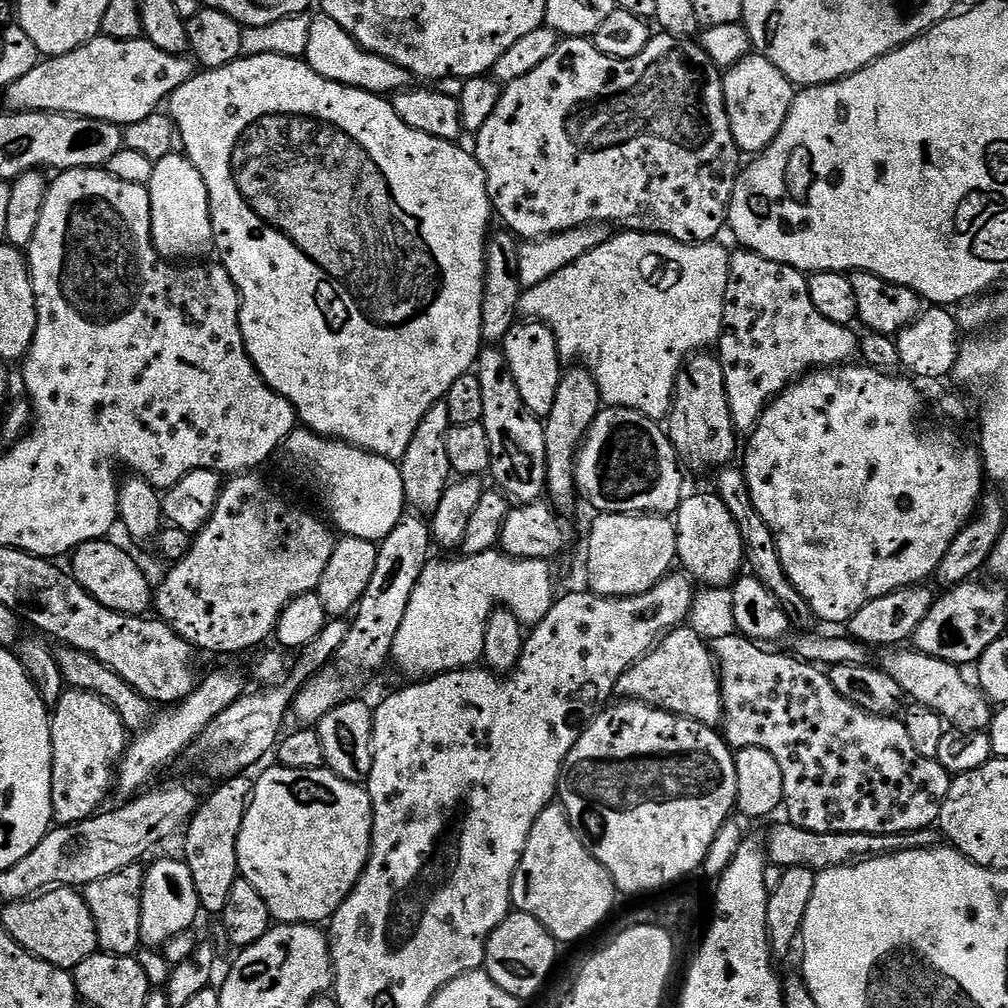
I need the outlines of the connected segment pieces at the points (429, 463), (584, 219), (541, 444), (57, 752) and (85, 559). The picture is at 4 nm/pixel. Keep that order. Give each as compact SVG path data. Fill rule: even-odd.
M443 402L435 404L422 418L422 422L418 422L418 430L414 430L414 438L410 438L410 446L406 446L406 454L398 462L404 498L413 513L431 514L438 510L438 502L442 502L442 494L447 490L453 475L450 458L446 458L446 438L451 427L453 425L446 406Z
M667 34L653 35L649 40L646 50L642 50L642 54L638 54L629 60L615 60L606 54L602 54L594 47L591 39L588 38L564 38L559 41L554 50L554 54L550 54L550 58L546 58L546 62L542 62L542 66L538 66L535 70L530 70L530 74L526 74L522 78L518 78L514 83L507 85L501 91L498 98L498 106L494 106L494 114L490 114L490 119L486 122L486 126L482 126L482 130L475 133L476 148L474 147L474 155L476 160L482 166L482 170L486 174L486 186L488 187L488 197L492 203L493 213L497 217L504 219L503 227L511 232L517 238L523 238L525 241L541 240L544 236L556 236L560 232L565 232L571 228L582 228L586 224L607 224L615 226L617 229L627 230L629 232L656 232L660 236L669 236L683 244L707 244L715 241L716 236L726 228L728 219L728 203L732 197L732 191L736 185L736 178L742 171L742 153L738 145L734 142L734 134L730 130L730 118L726 114L726 106L724 105L724 82L722 79L721 69L716 67L716 63L706 54L706 50L701 48L699 43L692 38L681 38L678 36L669 36Z
M485 347L476 360L475 371L482 382L482 423L486 442L490 444L490 476L496 479L495 487L517 505L539 501L546 492L546 438L541 417L535 416L526 402L522 402L522 394L518 394L518 386L508 373L508 363L499 347Z
M66 690L51 709L52 818L57 825L91 820L101 811L108 790L114 786L114 769L124 755L130 736L122 718L92 692Z
M111 539L91 540L82 545L71 553L72 568L70 567L70 575L77 580L82 587L93 596L98 602L102 602L102 606L106 606L110 610L118 610L127 616L145 615L153 607L154 604L154 588L150 583L148 585L148 576L140 569L140 564L128 552L123 552L116 544L111 544Z

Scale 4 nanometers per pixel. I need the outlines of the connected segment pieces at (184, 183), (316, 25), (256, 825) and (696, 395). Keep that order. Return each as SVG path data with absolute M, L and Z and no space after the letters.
M173 154L155 161L152 166L152 177L146 186L150 194L150 222L152 223L152 244L156 253L169 262L184 262L187 256L200 258L204 251L213 247L212 211L208 201L206 182L202 174L183 154Z
M323 14L312 16L310 38L306 42L303 59L308 61L314 71L322 74L322 78L351 88L361 88L367 92L395 94L404 91L405 88L413 87L414 84L411 72L378 54L367 52L354 37L346 34L346 30L342 30L342 26L338 26L338 22L334 22L334 18Z
M271 767L266 769L260 777L255 777L252 795L248 798L248 809L242 818L242 826L236 843L240 876L246 882L250 882L250 886L254 886L254 890L258 890L258 894L262 894L262 902L266 902L273 921L282 924L314 924L320 926L331 921L332 915L338 910L338 906L342 906L342 902L346 902L346 898L351 894L352 888L368 864L368 852L372 848L372 803L368 797L368 789L364 784L355 784L349 780L343 780L338 774L329 772L327 767L315 768L314 770Z
M700 350L685 360L676 375L676 389L672 395L672 411L666 417L666 431L679 459L685 465L728 466L733 463L732 455L736 452L738 433L730 418L726 374L720 365L719 355Z

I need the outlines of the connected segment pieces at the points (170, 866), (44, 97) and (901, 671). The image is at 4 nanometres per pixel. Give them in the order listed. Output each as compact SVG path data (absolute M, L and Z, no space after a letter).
M183 859L160 860L144 872L144 885L140 891L142 930L140 943L149 949L159 949L174 934L182 934L193 927L196 915L201 915L198 890L194 890L194 876Z
M103 34L86 42L78 50L70 54L41 59L18 82L8 85L7 107L13 112L35 112L37 114L51 114L64 112L68 116L85 116L91 120L105 120L111 124L133 124L142 122L142 118L150 118L150 114L157 111L167 101L178 86L182 86L194 74L194 64L187 55L171 56L149 40L115 40Z
M888 650L883 653L882 667L894 682L898 682L901 693L909 696L909 701L934 710L949 725L964 724L968 732L987 729L992 722L993 705L975 683L967 684L960 677L961 669L933 656L927 656L915 650Z

